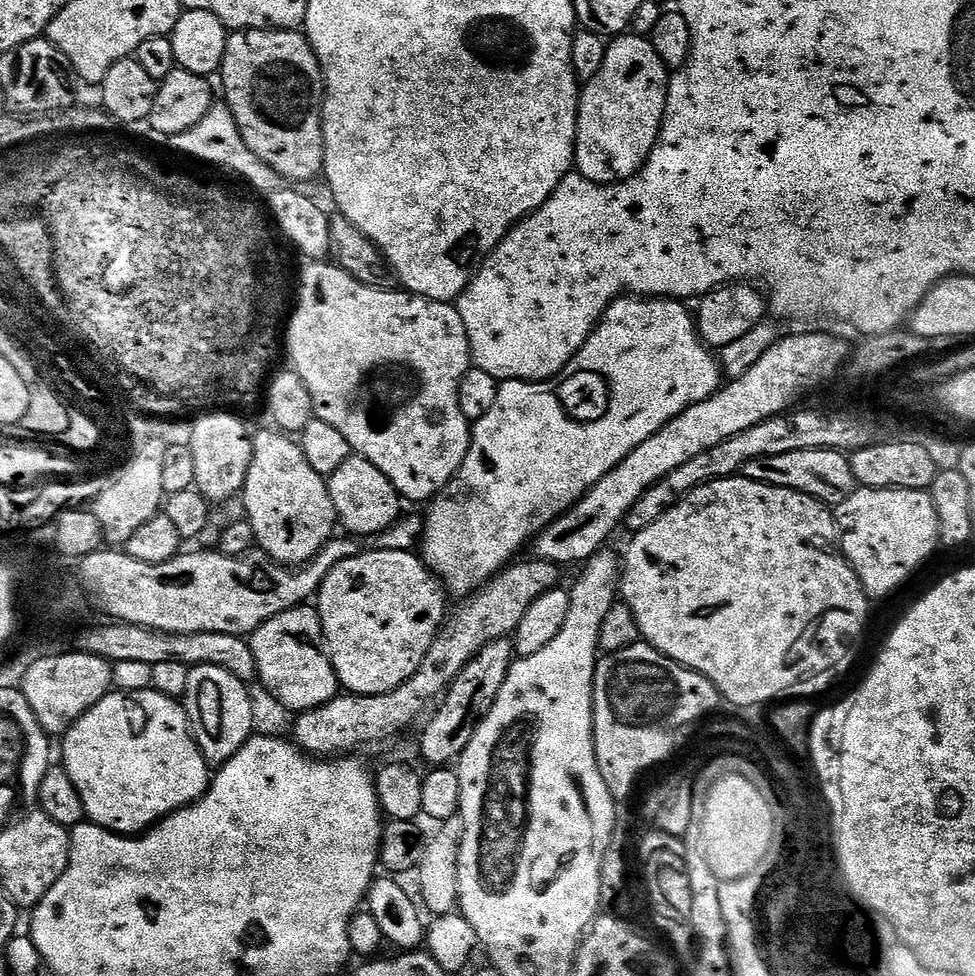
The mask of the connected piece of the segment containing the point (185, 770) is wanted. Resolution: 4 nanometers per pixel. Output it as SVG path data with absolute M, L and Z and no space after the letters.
M115 690L108 693L95 704L82 718L78 718L72 723L71 728L62 737L64 743L64 760L62 767L70 774L70 779L74 781L74 786L78 786L78 794L82 794L82 806L85 817L91 823L102 826L111 832L117 832L120 836L138 836L153 828L155 824L166 819L170 814L188 807L188 805L201 800L208 793L210 783L210 765L200 747L196 745L196 738L192 735L192 726L188 723L188 713L185 705L179 699L158 694L154 691L146 692L117 692Z

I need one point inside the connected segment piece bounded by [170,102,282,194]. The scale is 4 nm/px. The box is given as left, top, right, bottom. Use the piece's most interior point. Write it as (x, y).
(217, 139)

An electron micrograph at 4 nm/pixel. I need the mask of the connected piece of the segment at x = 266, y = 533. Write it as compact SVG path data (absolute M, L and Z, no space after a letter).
M279 430L271 431L252 436L252 461L246 474L242 501L244 500L244 508L248 511L248 524L256 535L256 548L279 564L299 566L316 557L325 544L333 539L335 532L332 531L337 531L338 528L336 511L330 498L327 479L317 474L310 462L306 462L306 454L302 454L299 443L291 435Z

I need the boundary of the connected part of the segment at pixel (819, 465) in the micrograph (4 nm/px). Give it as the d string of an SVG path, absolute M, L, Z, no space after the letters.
M834 448L794 450L790 454L774 454L766 458L754 458L750 462L746 462L742 475L747 480L779 488L789 488L795 492L812 496L825 506L841 504L858 487L851 459L845 453Z

